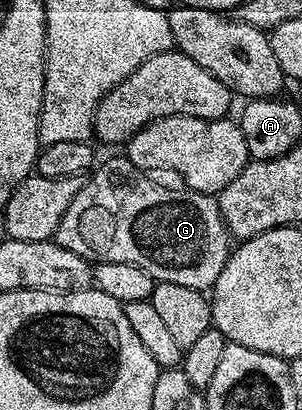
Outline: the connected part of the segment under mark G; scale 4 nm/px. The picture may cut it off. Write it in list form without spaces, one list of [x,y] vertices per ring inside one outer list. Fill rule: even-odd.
[[[123,154],[102,164],[103,161],[90,173],[77,198],[69,202],[69,210],[65,210],[55,231],[55,243],[92,262],[129,262],[141,266],[156,282],[177,282],[177,286],[189,286],[202,293],[214,288],[233,251],[233,240],[221,218],[218,199],[183,186],[170,188],[167,184],[158,184],[154,175],[133,166]]]

